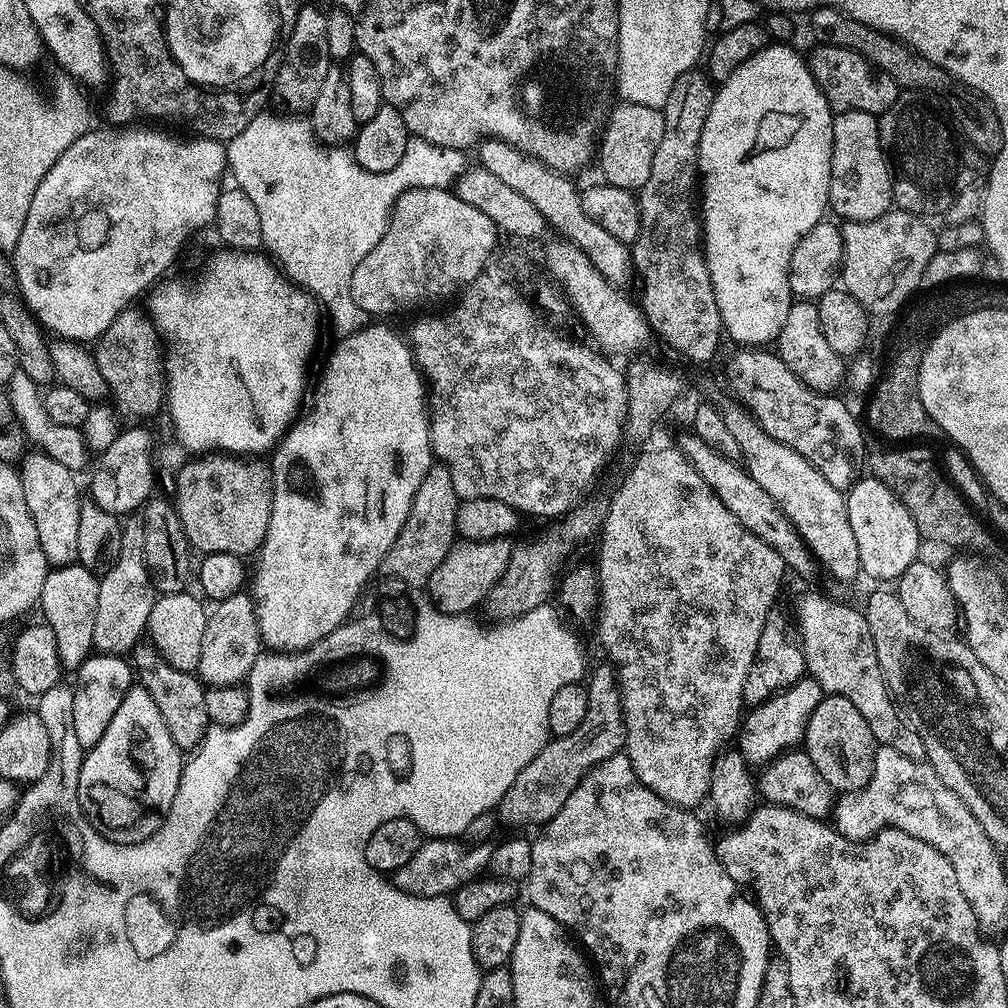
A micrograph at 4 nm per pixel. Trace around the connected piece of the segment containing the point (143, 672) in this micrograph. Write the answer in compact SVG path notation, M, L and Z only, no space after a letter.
M141 638L132 647L130 663L139 687L146 689L150 698L154 700L154 706L158 706L158 711L162 713L162 722L166 722L170 738L174 738L174 742L182 750L195 749L210 727L204 698L205 685L199 675L174 670L174 666L170 666L170 662L166 662L166 658L160 656L148 638Z

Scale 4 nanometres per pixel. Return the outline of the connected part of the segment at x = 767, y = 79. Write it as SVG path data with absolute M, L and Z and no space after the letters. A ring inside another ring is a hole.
M769 43L758 50L746 62L730 74L716 88L716 97L710 106L710 114L706 114L706 126L702 126L702 142L700 143L700 158L702 161L702 223L704 226L704 257L712 275L714 298L720 304L720 317L724 323L723 331L740 346L768 346L780 337L782 326L786 326L786 314L790 314L790 306L794 302L788 267L790 254L794 246L815 224L825 219L829 211L828 191L830 190L830 158L832 157L832 118L833 110L824 97L824 91L818 86L814 74L808 69L807 59L792 49L791 43Z

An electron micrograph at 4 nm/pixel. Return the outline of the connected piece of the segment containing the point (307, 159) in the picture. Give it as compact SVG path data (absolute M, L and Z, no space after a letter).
M260 112L250 118L250 126L246 126L242 134L227 141L226 168L230 176L236 179L233 181L249 196L250 202L254 202L258 210L258 218L262 221L263 247L267 255L296 288L303 290L318 304L320 300L333 330L337 332L335 335L343 338L362 330L369 323L368 313L358 306L358 302L354 302L350 294L350 278L354 278L358 262L362 262L362 258L366 258L366 254L378 246L382 234L386 234L386 226L397 198L412 188L451 189L466 171L465 153L459 148L447 148L409 138L406 150L394 170L367 172L356 165L356 158L347 147L321 146L313 136L311 123L307 119L296 114L276 112Z

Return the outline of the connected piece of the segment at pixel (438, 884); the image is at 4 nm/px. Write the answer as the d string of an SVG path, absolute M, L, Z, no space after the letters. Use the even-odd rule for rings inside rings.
M428 838L406 866L391 873L390 880L398 890L418 898L451 897L463 884L477 879L483 868L485 871L491 865L493 849L491 843L471 844L460 838Z

